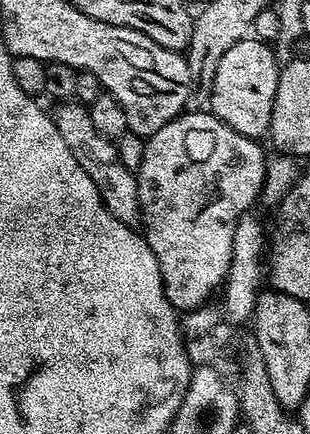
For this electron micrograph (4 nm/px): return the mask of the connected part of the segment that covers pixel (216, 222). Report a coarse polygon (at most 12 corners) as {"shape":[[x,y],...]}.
{"shape":[[209,110],[146,137],[141,228],[167,301],[223,287],[264,191],[258,139]]}

